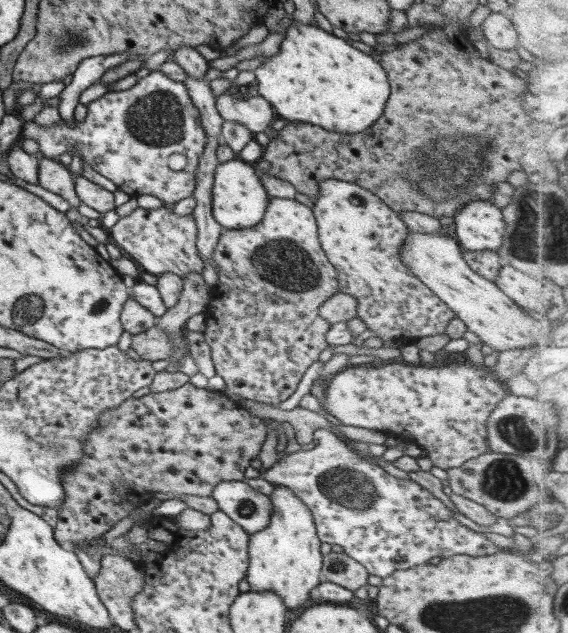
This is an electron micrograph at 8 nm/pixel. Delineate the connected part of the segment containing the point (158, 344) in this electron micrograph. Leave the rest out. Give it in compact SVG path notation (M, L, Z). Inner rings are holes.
M152 326L142 333L131 335L130 347L142 360L158 361L167 359L173 353L173 343L167 333L159 327Z

